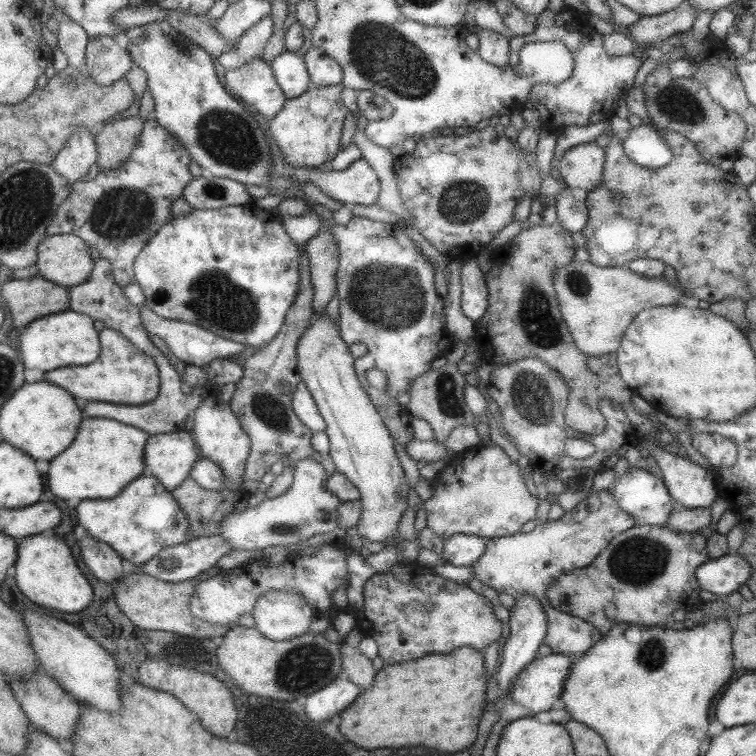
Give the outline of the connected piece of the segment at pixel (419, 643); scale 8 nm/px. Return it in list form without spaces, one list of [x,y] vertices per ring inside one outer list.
[[[421,565],[393,566],[389,572],[374,573],[364,582],[362,596],[363,616],[371,624],[375,653],[387,665],[425,654],[447,654],[461,647],[481,652],[501,636],[501,621],[493,615],[493,602]]]

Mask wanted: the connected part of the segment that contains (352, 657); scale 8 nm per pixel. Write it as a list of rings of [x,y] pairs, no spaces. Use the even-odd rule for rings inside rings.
[[[342,643],[339,648],[341,653],[342,675],[357,684],[360,689],[369,688],[375,678],[375,670],[371,667],[371,659],[365,658],[357,647],[351,648]]]

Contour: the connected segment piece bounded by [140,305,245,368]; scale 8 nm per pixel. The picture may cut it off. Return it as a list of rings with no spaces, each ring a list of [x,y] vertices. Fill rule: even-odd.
[[[145,305],[140,307],[140,320],[143,328],[153,336],[161,338],[165,342],[165,346],[169,349],[169,352],[183,361],[186,365],[195,365],[202,368],[209,360],[213,358],[235,358],[238,359],[239,352],[245,348],[243,343],[238,343],[228,338],[217,336],[212,332],[203,330],[196,324],[189,324],[189,322],[183,322],[178,320],[169,320],[155,314],[150,308]]]

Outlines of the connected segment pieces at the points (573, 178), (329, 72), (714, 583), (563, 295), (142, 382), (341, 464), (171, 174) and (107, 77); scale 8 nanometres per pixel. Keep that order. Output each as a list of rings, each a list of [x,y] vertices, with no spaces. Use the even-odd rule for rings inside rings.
[[[593,142],[571,146],[557,160],[560,178],[569,189],[593,190],[601,184],[604,149]]]
[[[307,45],[301,50],[301,55],[310,77],[311,88],[337,85],[342,82],[341,67],[323,50]]]
[[[730,554],[710,559],[701,564],[694,572],[701,590],[716,596],[735,592],[741,584],[746,584],[751,576],[751,566],[741,556]]]
[[[577,260],[555,270],[553,286],[561,318],[574,345],[579,352],[593,356],[614,353],[625,328],[640,310],[676,304],[685,294],[679,284],[669,284],[663,275],[647,278],[631,272],[626,266],[601,267]]]
[[[103,327],[98,332],[101,352],[97,360],[83,366],[67,366],[45,372],[43,380],[71,392],[74,398],[115,402],[123,405],[142,405],[151,402],[159,392],[158,368],[148,354],[131,344],[115,329]]]
[[[326,310],[313,314],[311,324],[305,326],[295,348],[297,372],[325,421],[324,431],[329,439],[327,454],[335,470],[346,476],[360,494],[361,514],[355,526],[358,535],[365,542],[396,542],[399,540],[398,523],[409,508],[399,499],[399,494],[408,492],[407,479],[395,455],[393,437],[361,388],[353,368],[353,356],[347,347]]]
[[[149,118],[143,123],[143,128],[131,154],[121,166],[115,169],[99,169],[93,179],[77,180],[71,183],[71,192],[56,208],[55,216],[47,225],[46,234],[72,234],[78,236],[88,247],[98,251],[99,257],[111,264],[112,277],[121,289],[135,282],[133,262],[143,245],[153,236],[153,233],[171,219],[171,203],[181,197],[185,185],[193,179],[187,169],[191,158],[187,150],[182,148],[171,133],[167,133],[155,118]]]
[[[111,36],[89,38],[83,63],[90,78],[98,86],[114,84],[134,65],[126,50],[119,48]]]

